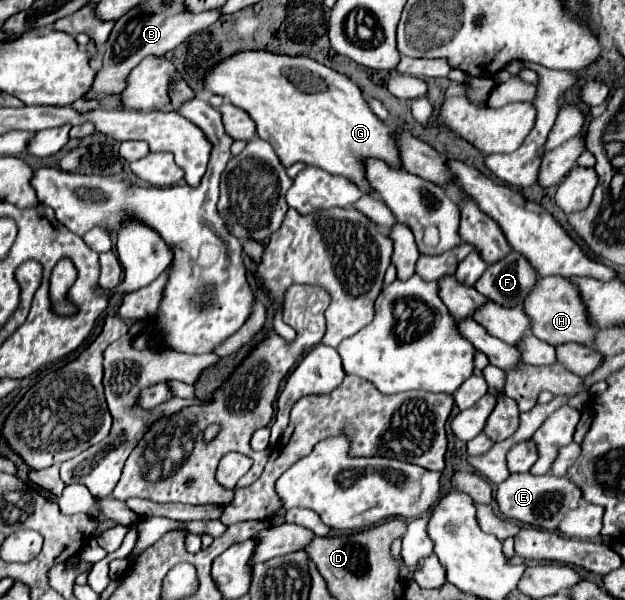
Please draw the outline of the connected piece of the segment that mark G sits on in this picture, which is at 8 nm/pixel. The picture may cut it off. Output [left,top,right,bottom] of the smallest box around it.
[205,53,401,193]

